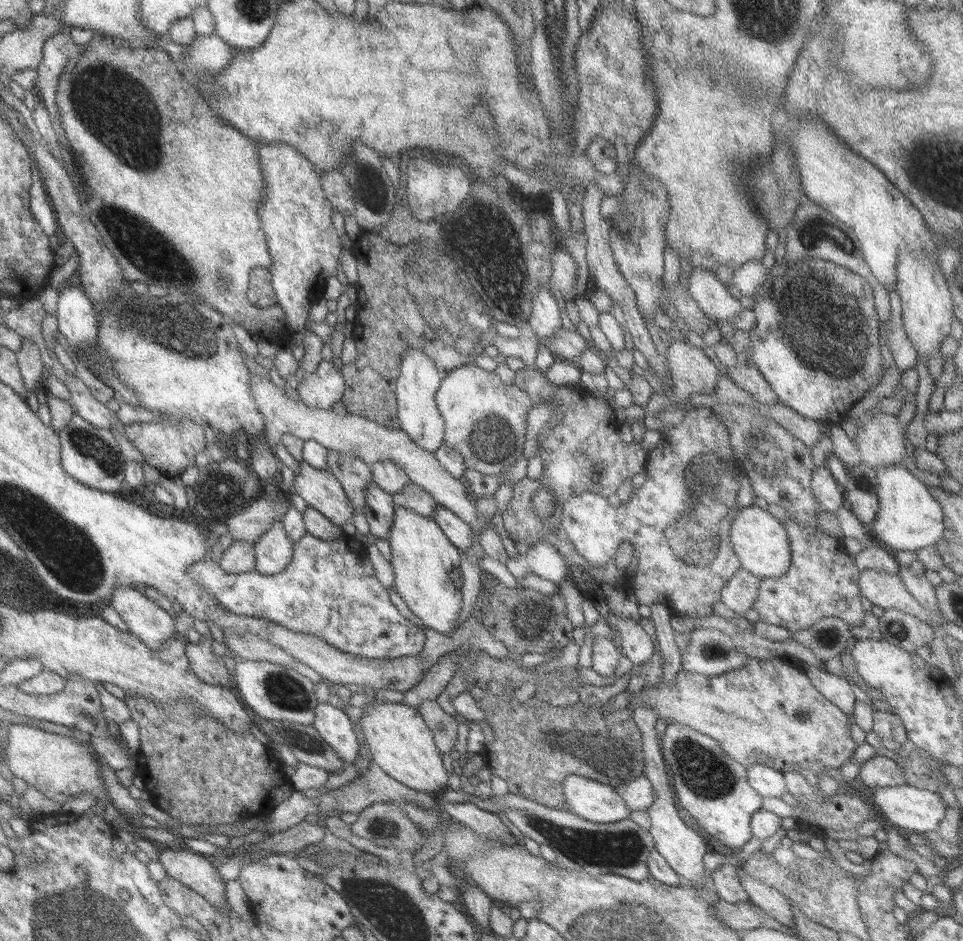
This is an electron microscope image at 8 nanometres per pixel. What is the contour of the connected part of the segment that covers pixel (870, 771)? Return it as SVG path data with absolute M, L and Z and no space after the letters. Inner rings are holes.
M875 754L867 763L859 767L856 784L873 790L900 786L905 784L905 780L896 762Z

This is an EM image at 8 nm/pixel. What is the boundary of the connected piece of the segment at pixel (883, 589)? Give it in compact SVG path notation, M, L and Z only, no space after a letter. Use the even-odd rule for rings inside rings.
M875 570L859 571L857 586L860 596L867 598L873 606L883 610L897 610L925 622L933 629L935 624L941 626L939 613L927 611L905 590L901 579L896 574L886 574Z

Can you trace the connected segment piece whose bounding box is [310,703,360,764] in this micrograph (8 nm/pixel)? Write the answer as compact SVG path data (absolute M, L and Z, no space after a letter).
M317 703L310 725L339 760L343 763L355 762L360 746L343 709L339 710L327 703Z

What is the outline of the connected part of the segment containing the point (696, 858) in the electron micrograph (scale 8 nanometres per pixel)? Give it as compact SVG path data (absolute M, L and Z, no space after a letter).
M649 705L633 706L631 719L635 727L641 733L642 754L643 754L643 777L650 783L653 799L651 805L646 809L649 817L648 834L651 836L655 850L662 856L665 862L675 871L679 879L688 886L699 887L705 880L704 866L702 862L703 854L707 852L705 840L697 836L689 826L685 826L683 820L677 815L675 804L673 804L674 793L671 790L670 778L665 772L665 764L660 752L659 738L655 733L655 720L657 713Z

